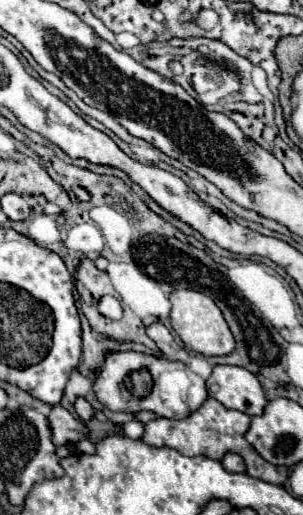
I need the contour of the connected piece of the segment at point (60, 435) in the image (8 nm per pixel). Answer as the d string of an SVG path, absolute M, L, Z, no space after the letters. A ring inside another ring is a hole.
M53 406L47 418L49 418L49 428L51 428L51 440L55 446L63 446L67 442L73 444L87 436L87 426L81 420L73 418L61 406Z

